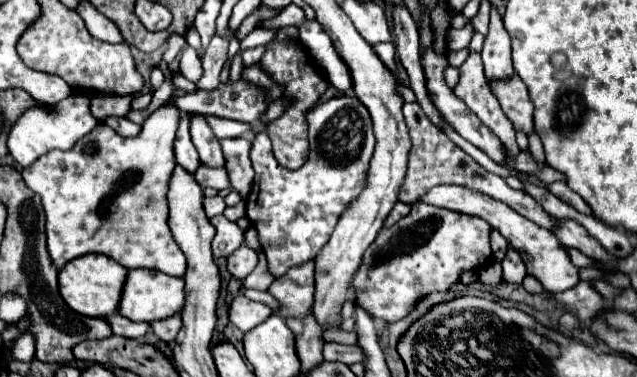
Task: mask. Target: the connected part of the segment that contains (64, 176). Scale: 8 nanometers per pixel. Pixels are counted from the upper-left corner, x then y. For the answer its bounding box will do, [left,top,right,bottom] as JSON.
[22,107,186,277]

